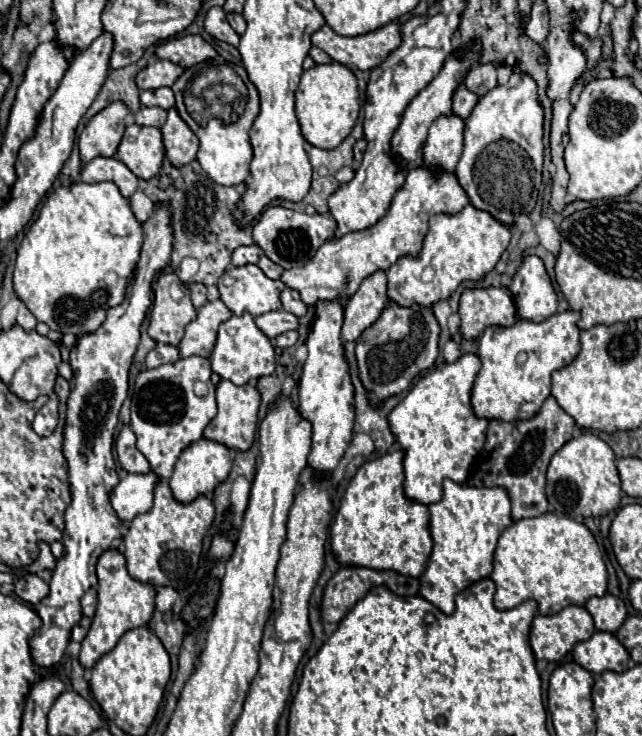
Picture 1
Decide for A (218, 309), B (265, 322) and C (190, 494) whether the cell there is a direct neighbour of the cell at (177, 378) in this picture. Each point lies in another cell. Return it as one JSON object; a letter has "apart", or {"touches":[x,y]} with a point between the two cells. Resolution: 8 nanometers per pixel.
{"A":{"touches":[195,355]},"B":"apart","C":{"touches":[181,453]}}

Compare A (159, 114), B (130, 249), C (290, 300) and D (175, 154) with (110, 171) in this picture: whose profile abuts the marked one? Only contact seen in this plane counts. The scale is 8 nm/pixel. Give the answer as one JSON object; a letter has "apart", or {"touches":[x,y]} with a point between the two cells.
{"A":"apart","B":{"touches":[109,181]},"C":"apart","D":"apart"}

